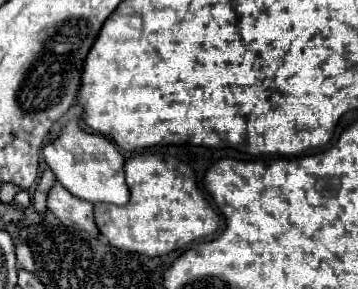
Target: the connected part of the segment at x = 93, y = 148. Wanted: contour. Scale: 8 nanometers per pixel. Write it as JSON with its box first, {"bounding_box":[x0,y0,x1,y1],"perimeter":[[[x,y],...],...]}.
{"bounding_box":[43,117,129,207],"perimeter":[[[79,117],[67,123],[67,127],[63,127],[61,135],[53,143],[43,147],[43,155],[49,169],[57,175],[57,181],[71,195],[85,199],[89,203],[111,203],[119,207],[127,205],[129,187],[125,183],[125,171],[123,171],[125,157],[105,135],[83,131]]]}

